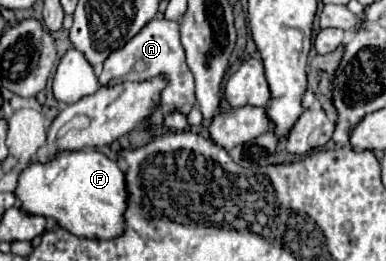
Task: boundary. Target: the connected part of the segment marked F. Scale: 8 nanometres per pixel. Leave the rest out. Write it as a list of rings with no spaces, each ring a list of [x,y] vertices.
[[[96,149],[62,151],[48,163],[32,163],[18,177],[16,197],[32,215],[52,217],[60,227],[84,239],[116,239],[124,235],[128,191],[124,171]]]

